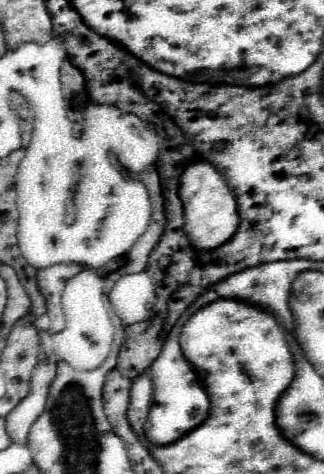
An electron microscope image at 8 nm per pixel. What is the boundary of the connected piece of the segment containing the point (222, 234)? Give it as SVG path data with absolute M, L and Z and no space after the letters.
M196 161L186 167L180 179L180 197L184 201L184 231L198 251L212 251L214 247L220 247L238 229L236 199L222 175L208 161Z

